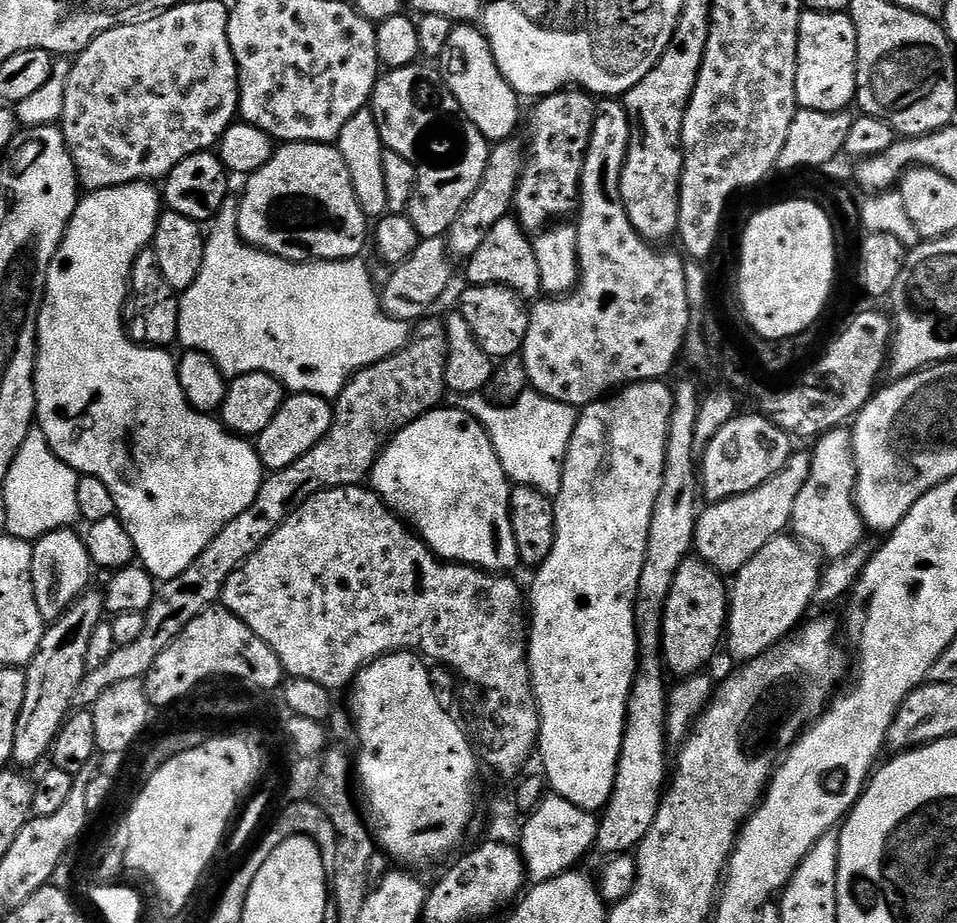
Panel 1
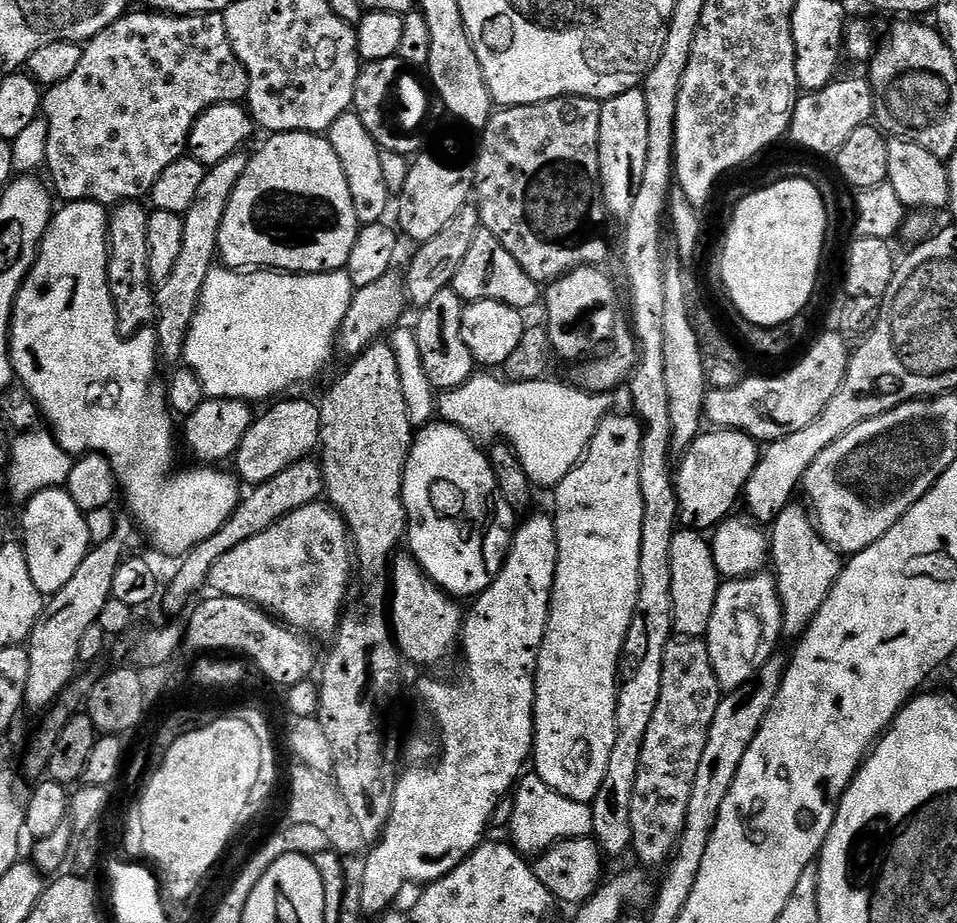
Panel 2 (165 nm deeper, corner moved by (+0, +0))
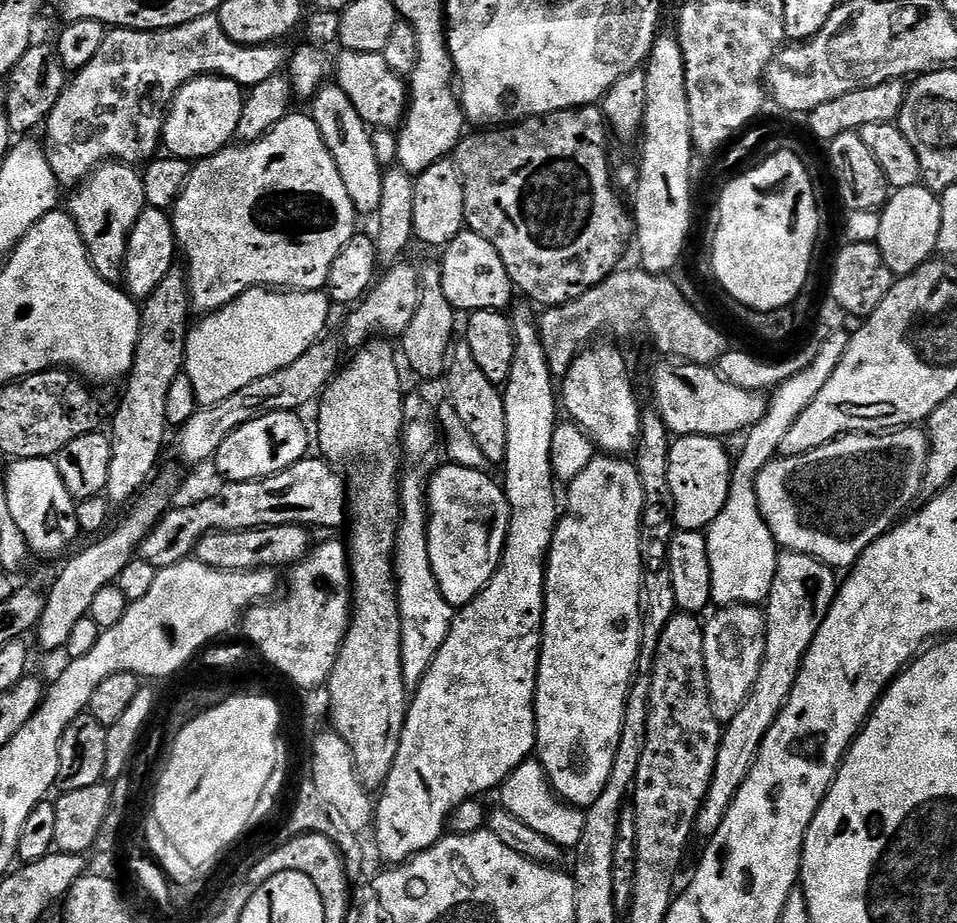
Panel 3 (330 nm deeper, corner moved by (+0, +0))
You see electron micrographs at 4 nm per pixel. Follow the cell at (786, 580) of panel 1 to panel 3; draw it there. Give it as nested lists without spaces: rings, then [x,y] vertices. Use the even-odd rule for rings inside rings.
[[[726,604],[715,611],[704,624],[706,682],[710,690],[710,706],[721,725],[727,726],[734,714],[742,710],[754,682],[758,682],[758,670],[766,650],[768,621],[755,604]]]

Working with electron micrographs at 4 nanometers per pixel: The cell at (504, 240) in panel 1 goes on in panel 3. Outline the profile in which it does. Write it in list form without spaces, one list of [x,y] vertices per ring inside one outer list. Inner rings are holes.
[[[465,230],[444,245],[442,255],[444,261],[438,264],[442,294],[446,294],[446,302],[450,302],[457,313],[505,311],[504,307],[514,297],[512,279],[510,274],[506,274],[506,265],[490,242],[479,234]]]

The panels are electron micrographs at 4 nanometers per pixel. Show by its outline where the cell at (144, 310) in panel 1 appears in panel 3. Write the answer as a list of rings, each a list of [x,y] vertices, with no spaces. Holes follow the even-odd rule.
[[[123,162],[101,163],[73,191],[77,192],[66,200],[66,211],[78,226],[78,234],[86,246],[98,278],[114,285],[119,285],[124,279],[126,250],[134,222],[138,222],[138,218],[148,207],[144,177],[136,171],[133,165]]]

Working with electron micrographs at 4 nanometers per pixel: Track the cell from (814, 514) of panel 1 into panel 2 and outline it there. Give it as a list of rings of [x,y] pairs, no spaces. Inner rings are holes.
[[[788,504],[770,526],[770,568],[776,577],[776,589],[784,611],[783,635],[793,638],[803,636],[812,625],[812,619],[822,610],[822,602],[826,602],[834,582],[840,577],[842,567],[841,553],[824,541],[809,509],[801,504]]]

